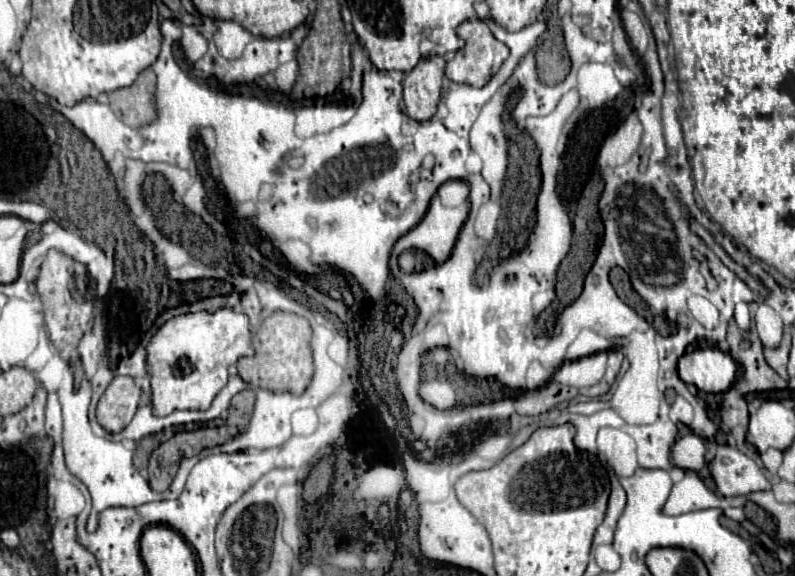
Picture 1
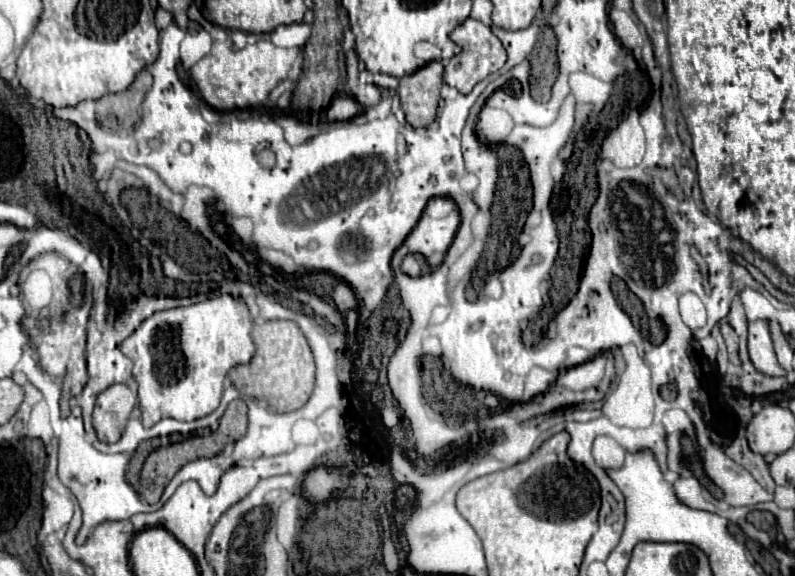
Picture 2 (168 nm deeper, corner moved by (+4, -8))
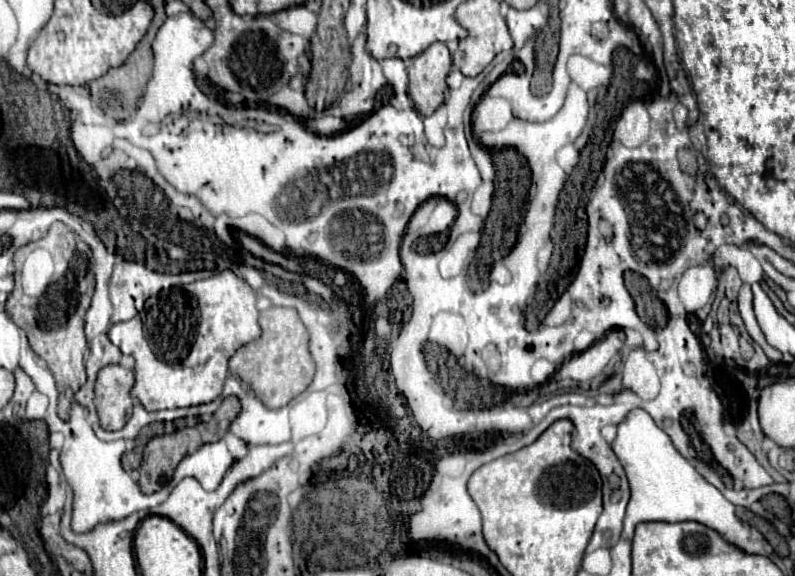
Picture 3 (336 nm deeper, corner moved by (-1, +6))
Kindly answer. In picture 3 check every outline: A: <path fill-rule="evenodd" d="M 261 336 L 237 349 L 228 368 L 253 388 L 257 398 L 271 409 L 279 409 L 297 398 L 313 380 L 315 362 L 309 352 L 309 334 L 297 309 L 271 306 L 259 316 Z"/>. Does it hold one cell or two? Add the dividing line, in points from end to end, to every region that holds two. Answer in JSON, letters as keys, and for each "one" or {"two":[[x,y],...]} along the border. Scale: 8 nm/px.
{"A":"one"}

